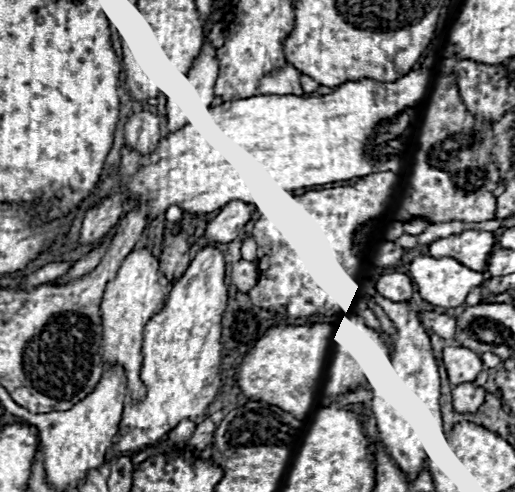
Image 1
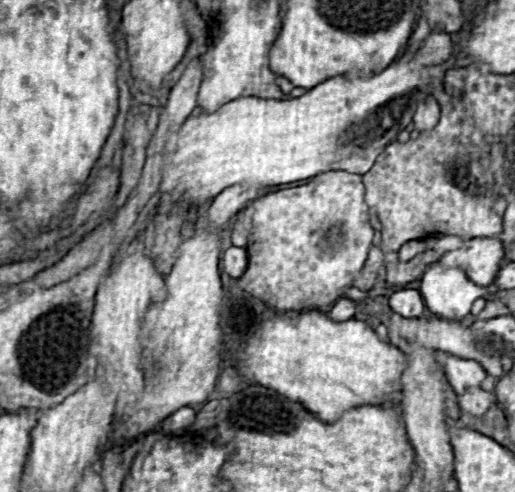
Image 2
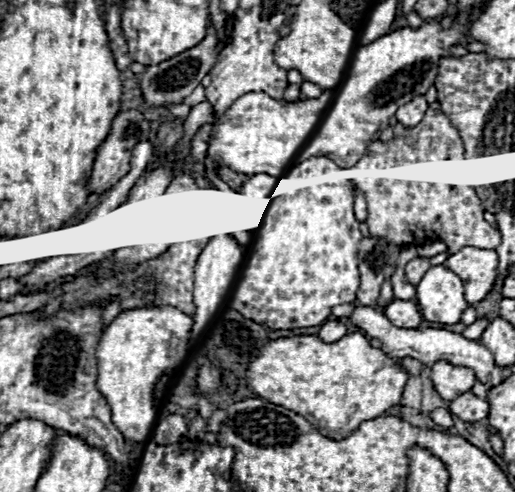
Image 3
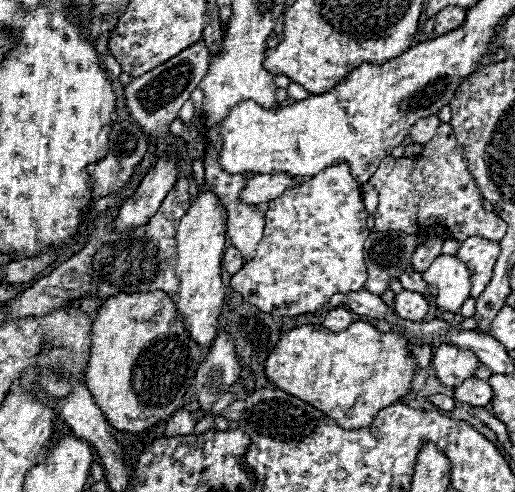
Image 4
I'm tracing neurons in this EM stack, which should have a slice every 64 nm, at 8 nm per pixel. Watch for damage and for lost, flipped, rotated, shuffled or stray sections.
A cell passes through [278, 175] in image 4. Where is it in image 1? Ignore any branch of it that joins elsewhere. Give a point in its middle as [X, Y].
[225, 228]

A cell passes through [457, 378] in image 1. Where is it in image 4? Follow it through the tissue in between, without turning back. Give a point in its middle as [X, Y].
[452, 365]

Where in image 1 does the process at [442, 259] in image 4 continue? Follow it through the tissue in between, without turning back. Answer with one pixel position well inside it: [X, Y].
[442, 281]

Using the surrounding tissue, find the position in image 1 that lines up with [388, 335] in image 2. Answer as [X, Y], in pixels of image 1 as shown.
[377, 321]

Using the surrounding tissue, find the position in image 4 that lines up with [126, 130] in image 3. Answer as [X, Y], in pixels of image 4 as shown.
[121, 145]

